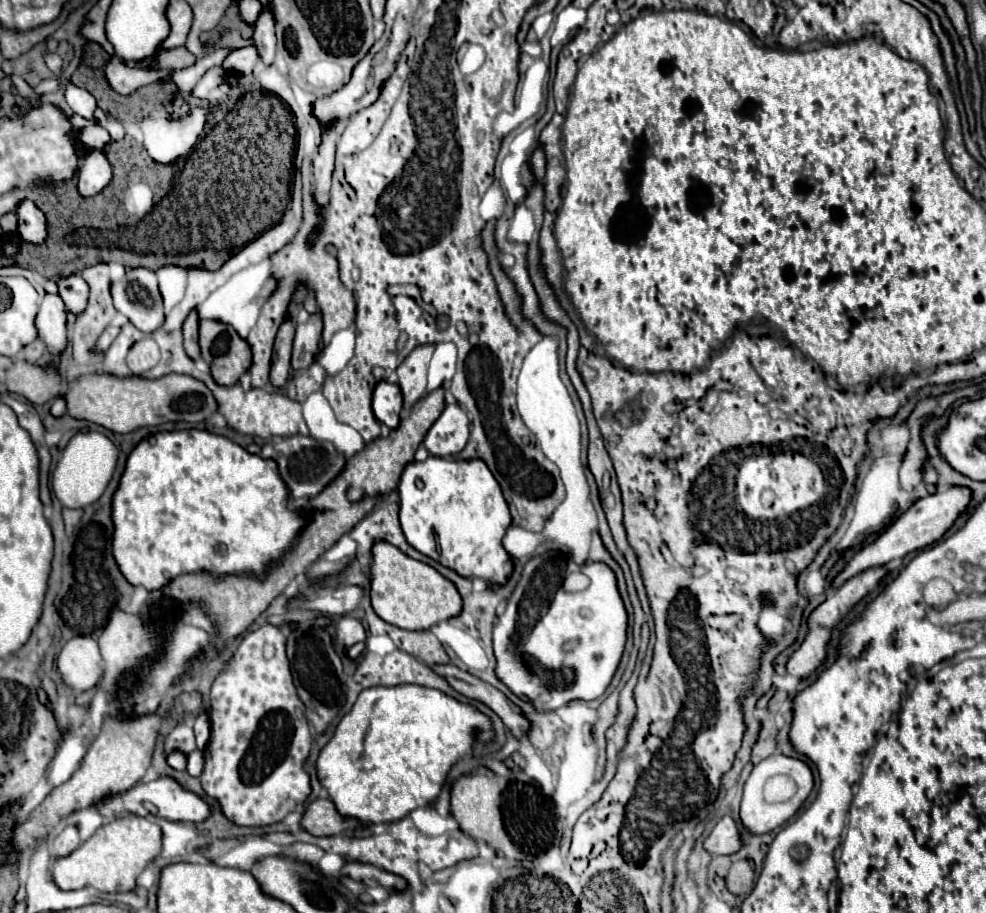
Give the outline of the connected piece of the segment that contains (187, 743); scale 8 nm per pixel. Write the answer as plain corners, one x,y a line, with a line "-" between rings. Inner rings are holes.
191,724
175,726
165,738
165,754
169,754
171,750
181,750
181,752
189,754
195,748
197,746
195,746
195,734
193,734
193,726

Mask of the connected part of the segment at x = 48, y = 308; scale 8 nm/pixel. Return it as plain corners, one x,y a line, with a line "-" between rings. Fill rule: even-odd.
45,294
39,312
35,316
35,326
37,326
37,334
43,340
47,352
55,358
59,358
67,344
67,312
65,312
65,304
61,300
61,296
53,296
53,294

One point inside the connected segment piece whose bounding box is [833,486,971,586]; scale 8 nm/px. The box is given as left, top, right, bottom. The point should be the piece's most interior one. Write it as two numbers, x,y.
928,519

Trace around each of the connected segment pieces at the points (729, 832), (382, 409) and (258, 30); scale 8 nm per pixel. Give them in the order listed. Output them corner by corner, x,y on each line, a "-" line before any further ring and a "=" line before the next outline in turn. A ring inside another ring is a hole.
723,816
705,840
705,850
711,854
733,854
741,846
741,834
731,816
=
381,380
373,392
373,412
377,420
389,428
397,428
401,406
401,388
397,384
=
265,6
257,18
257,22
253,24
255,28
255,46
263,58
265,64
271,64
275,58
275,20
273,20
273,12
271,6

